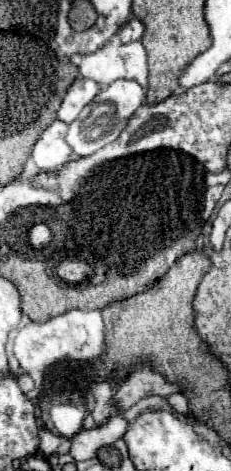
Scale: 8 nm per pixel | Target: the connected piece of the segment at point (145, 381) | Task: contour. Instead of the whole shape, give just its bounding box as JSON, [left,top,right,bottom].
[115,365,179,409]

